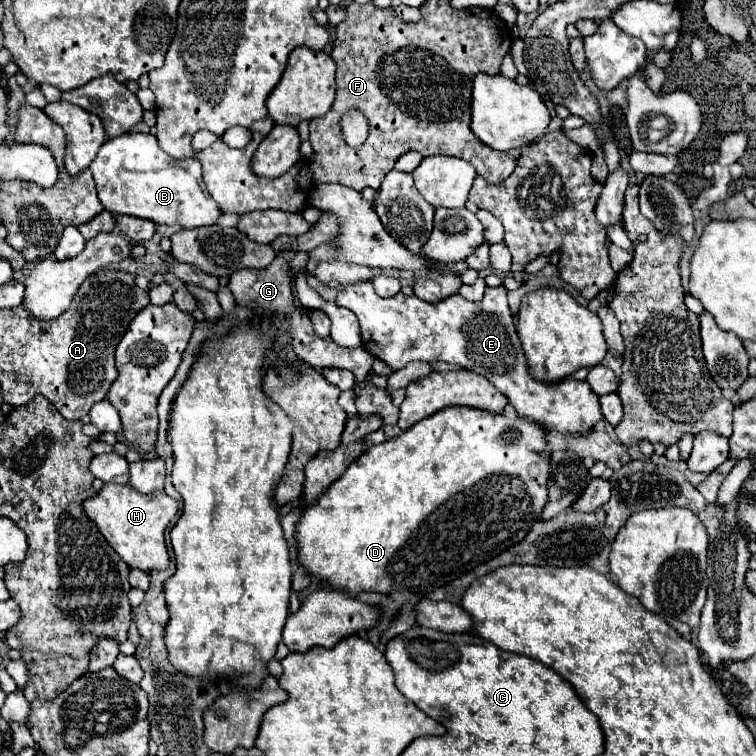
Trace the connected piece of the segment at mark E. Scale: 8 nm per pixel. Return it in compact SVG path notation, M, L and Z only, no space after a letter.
M357 282L339 292L337 304L353 310L357 316L363 348L393 370L399 370L409 362L457 364L485 376L509 398L509 404L519 416L529 418L547 430L555 428L567 434L587 434L591 432L591 426L603 418L599 396L589 390L587 382L575 380L573 376L563 378L563 382L539 382L531 376L503 286L487 286L485 296L479 302L469 302L459 294L453 294L431 304L401 292L393 298L381 298L373 292L371 282Z

